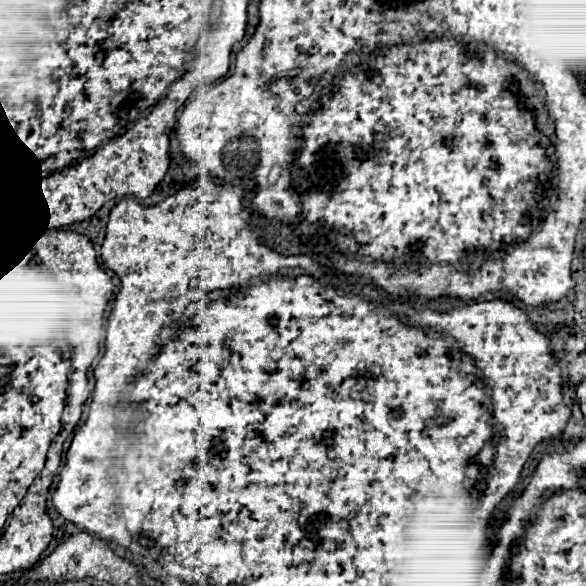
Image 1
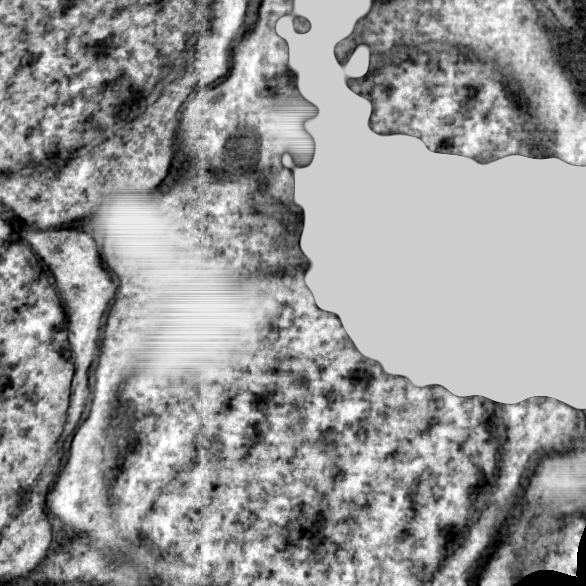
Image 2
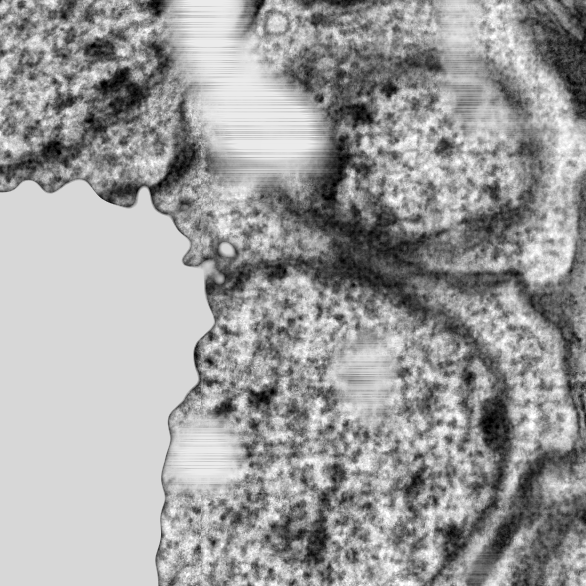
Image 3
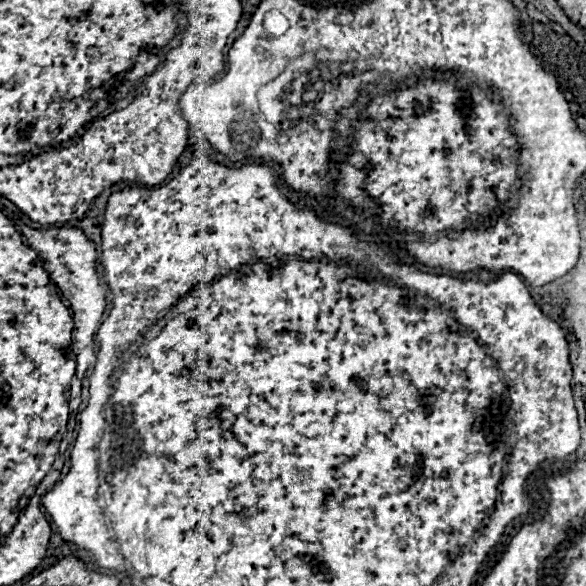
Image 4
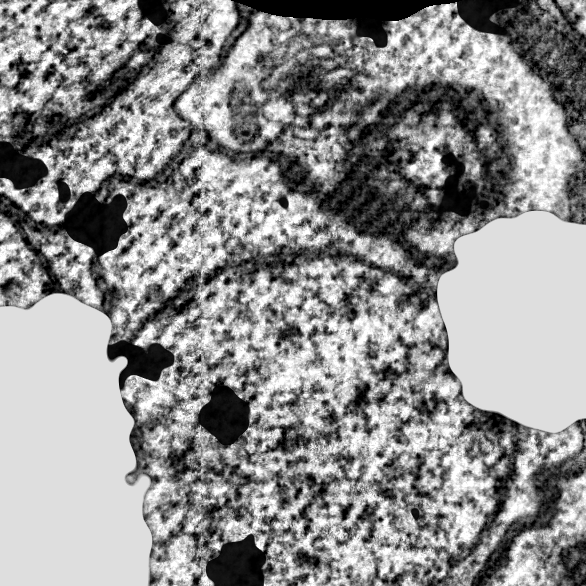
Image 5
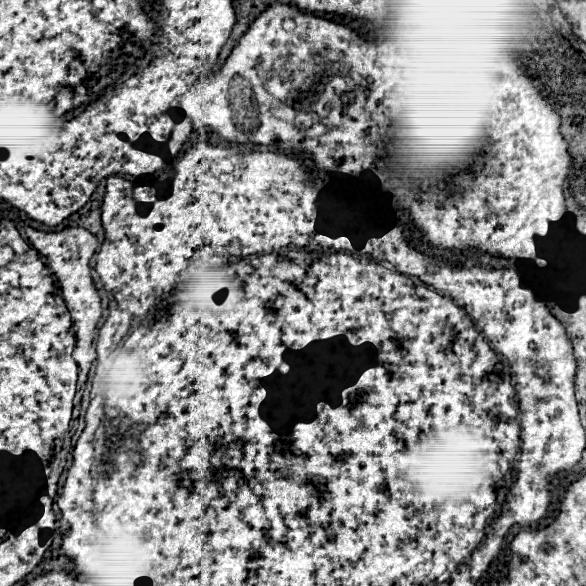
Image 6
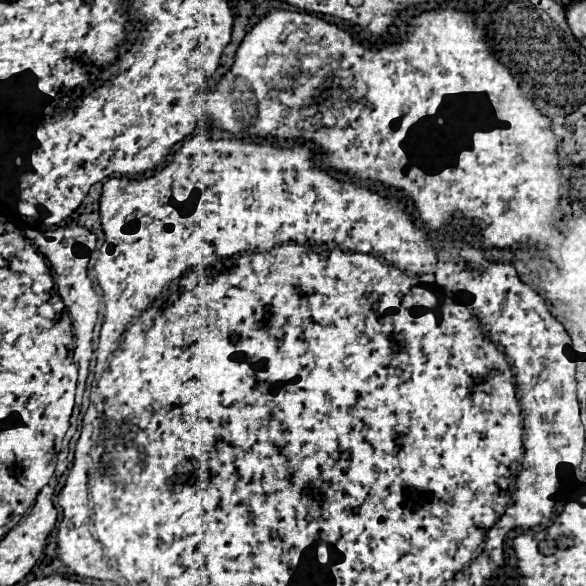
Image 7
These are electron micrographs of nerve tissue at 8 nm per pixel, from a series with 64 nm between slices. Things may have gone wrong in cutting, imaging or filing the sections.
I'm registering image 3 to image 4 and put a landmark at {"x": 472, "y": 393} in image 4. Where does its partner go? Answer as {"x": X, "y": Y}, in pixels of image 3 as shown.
{"x": 472, "y": 393}

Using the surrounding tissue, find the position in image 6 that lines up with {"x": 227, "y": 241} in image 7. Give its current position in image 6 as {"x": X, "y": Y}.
{"x": 227, "y": 241}

